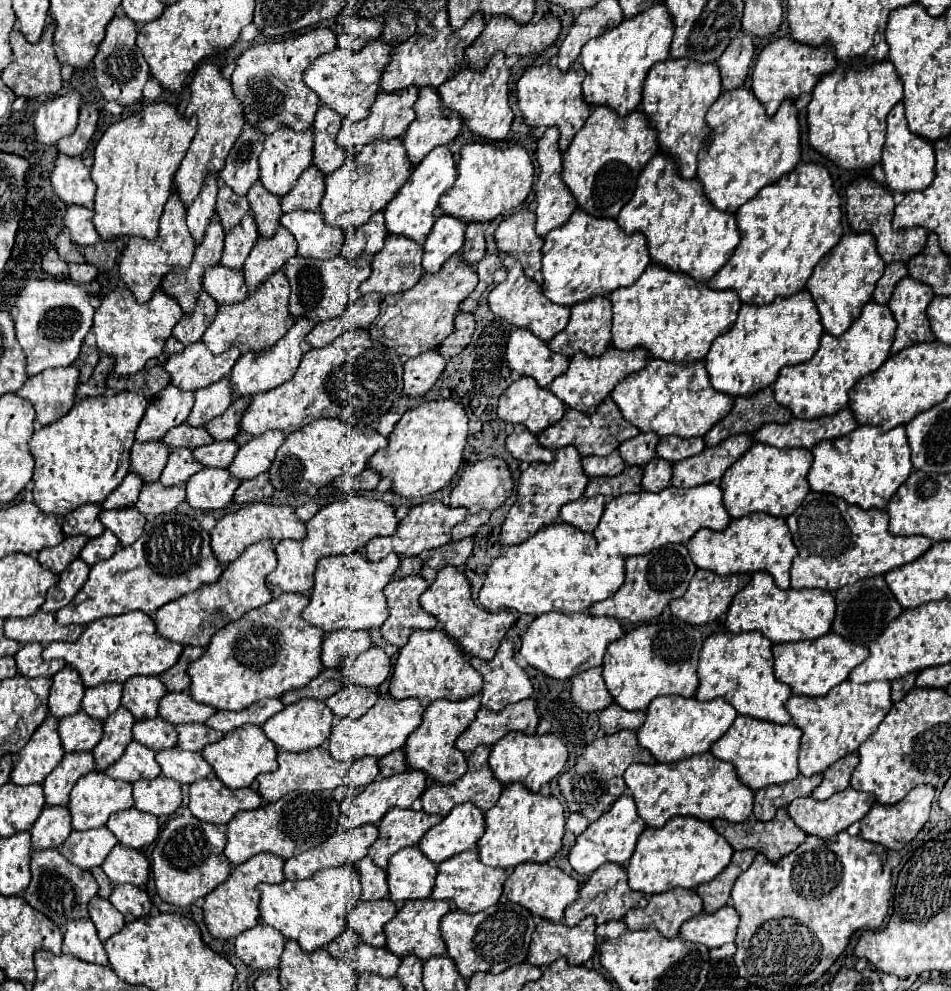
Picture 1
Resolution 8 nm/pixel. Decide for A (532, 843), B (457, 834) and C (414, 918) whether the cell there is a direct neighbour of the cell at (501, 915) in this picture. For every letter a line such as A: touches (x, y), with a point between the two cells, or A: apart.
A: apart
B: apart
C: touches (441, 933)

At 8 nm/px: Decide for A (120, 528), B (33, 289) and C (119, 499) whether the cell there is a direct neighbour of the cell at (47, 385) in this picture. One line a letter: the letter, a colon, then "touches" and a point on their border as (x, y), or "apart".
A: apart
B: touches (50, 368)
C: apart

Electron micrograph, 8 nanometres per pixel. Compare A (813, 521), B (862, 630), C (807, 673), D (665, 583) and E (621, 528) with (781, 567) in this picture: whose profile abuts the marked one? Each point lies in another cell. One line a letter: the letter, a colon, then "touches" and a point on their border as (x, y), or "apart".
A: touches (795, 548)
B: apart
C: apart
D: touches (689, 556)
E: touches (710, 528)

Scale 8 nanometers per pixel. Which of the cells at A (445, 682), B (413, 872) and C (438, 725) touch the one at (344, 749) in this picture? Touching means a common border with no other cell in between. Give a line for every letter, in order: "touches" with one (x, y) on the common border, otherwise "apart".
A: touches (407, 698)
B: apart
C: touches (415, 729)

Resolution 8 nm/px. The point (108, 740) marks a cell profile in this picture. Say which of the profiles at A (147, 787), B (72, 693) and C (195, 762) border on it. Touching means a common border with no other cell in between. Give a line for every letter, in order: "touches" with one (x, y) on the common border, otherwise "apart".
A: apart
B: apart
C: apart

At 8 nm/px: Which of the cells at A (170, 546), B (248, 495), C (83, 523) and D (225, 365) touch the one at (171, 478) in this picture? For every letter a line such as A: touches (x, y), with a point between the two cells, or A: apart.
A: apart
B: apart
C: apart
D: apart

